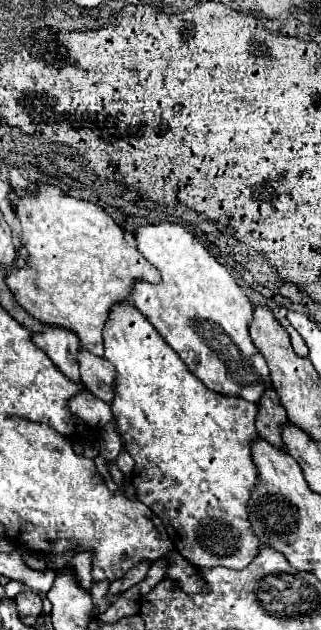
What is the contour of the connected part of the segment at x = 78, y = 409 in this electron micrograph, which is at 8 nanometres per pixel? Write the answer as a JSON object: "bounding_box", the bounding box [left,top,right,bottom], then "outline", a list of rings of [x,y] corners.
{"bounding_box":[68,390,112,428],"outline":[[[88,390],[74,394],[74,398],[68,402],[68,410],[92,428],[102,428],[106,422],[112,420],[110,406],[100,398],[94,398]]]}

